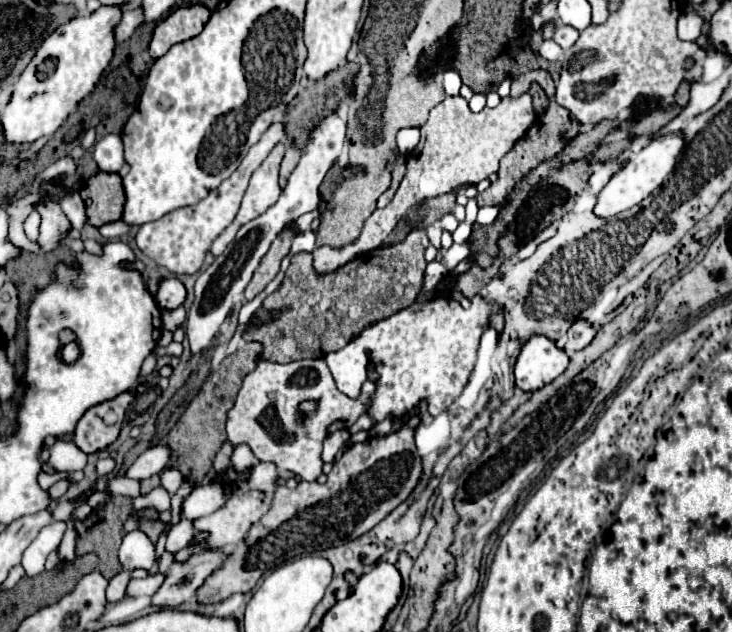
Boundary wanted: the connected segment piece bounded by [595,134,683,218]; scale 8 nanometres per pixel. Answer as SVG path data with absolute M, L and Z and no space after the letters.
M677 134L667 136L663 140L653 140L641 152L625 150L619 158L627 160L627 166L619 174L615 174L607 182L607 186L601 190L599 200L595 204L595 214L603 216L603 218L611 218L611 216L617 216L617 214L633 208L635 204L641 204L641 200L647 198L653 190L657 190L663 184L663 180L667 178L667 174L673 172L673 168L677 164L677 156L681 150L683 150L683 140Z

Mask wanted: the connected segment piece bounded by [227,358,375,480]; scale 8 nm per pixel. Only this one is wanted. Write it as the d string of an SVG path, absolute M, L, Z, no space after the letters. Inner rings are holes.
M263 358L259 366L245 376L235 406L227 412L229 442L233 448L247 444L259 462L271 462L303 480L317 480L323 468L323 440L335 430L351 428L361 414L371 410L373 392L375 384L365 382L355 400L341 394L323 358L295 360L289 364ZM307 400L315 400L319 408L315 414L299 418L299 404Z

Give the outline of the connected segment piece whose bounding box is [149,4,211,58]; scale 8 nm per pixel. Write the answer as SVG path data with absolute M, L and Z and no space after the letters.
M191 4L177 8L169 18L165 18L153 32L153 40L149 44L149 54L153 58L161 58L173 44L189 40L197 36L207 24L211 12L203 4Z

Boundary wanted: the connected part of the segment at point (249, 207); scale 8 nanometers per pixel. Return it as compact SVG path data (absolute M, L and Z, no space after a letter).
M279 142L271 154L267 156L267 160L253 172L251 180L249 180L249 188L243 196L239 214L235 216L233 224L229 224L221 236L213 242L211 246L211 254L217 258L219 254L223 254L223 250L227 248L227 244L235 238L237 230L247 224L249 220L257 218L259 214L263 214L267 208L271 208L279 194L281 194L281 186L279 186L279 166L281 160L285 156L285 142Z

